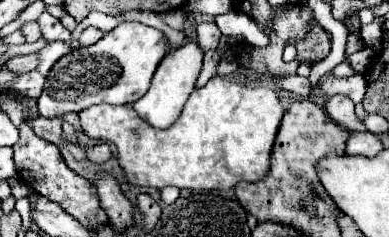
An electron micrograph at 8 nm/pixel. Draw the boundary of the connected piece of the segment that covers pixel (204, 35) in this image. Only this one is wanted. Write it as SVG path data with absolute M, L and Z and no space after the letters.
M199 21L199 25L197 25L197 43L203 51L217 49L219 39L221 39L221 31L217 29L217 25L213 21Z

